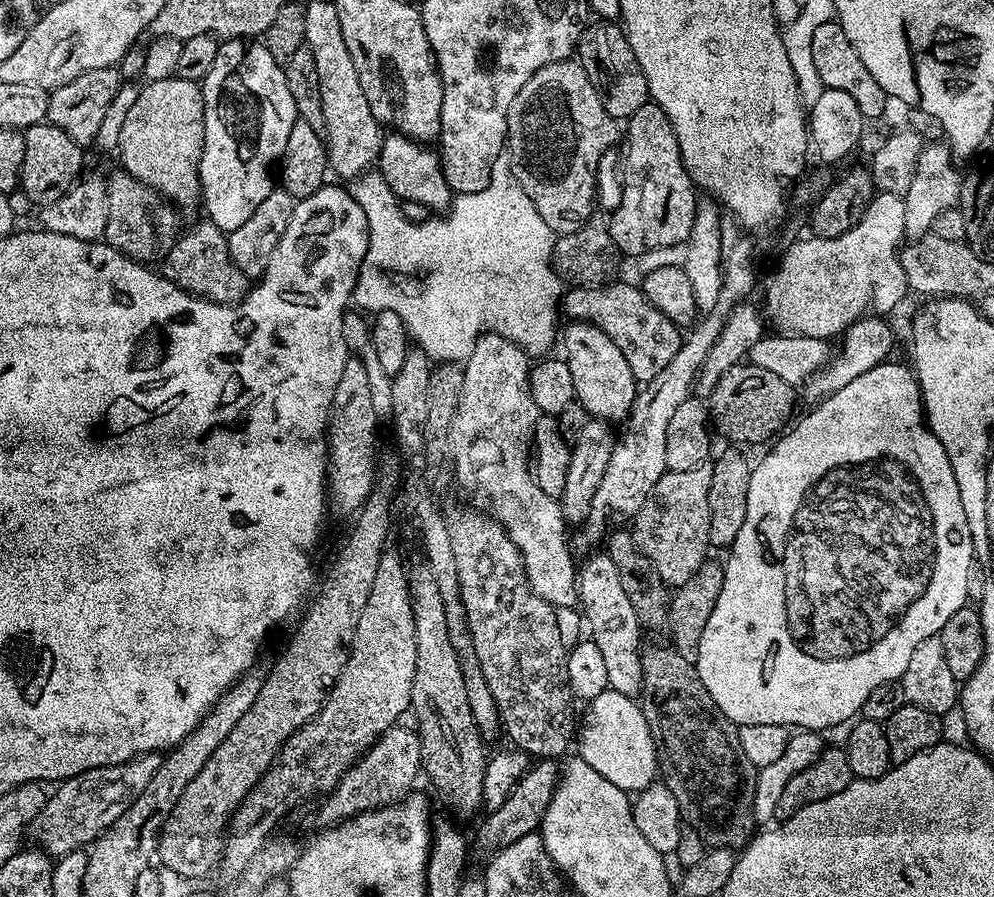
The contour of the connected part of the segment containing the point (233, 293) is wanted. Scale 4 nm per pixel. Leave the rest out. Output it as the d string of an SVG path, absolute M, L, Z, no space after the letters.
M207 218L201 220L201 224L194 225L189 232L184 230L177 235L176 244L165 254L162 261L162 274L167 280L174 282L177 288L190 293L191 296L199 296L201 300L213 300L216 304L238 304L248 294L250 277L242 274L238 266L234 266L225 232L218 226L214 226L211 220Z

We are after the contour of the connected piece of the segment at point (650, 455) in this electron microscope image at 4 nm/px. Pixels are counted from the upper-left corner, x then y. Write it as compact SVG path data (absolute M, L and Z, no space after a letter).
M748 238L736 241L725 253L722 262L723 284L721 293L714 306L705 313L692 327L692 331L683 337L678 354L674 354L669 365L657 377L645 381L637 391L631 410L623 423L622 434L615 439L610 456L610 463L595 491L592 507L579 527L576 536L578 545L586 548L595 547L599 539L603 539L610 514L634 516L643 502L649 497L650 491L664 472L666 464L666 427L671 416L678 410L682 402L691 397L690 388L695 385L700 368L704 365L710 350L716 345L721 330L724 329L728 316L739 303L743 303L754 288L756 282L756 246Z

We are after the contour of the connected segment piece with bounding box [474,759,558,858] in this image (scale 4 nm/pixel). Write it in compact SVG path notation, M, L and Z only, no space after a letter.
M541 759L539 762L533 763L528 771L517 781L513 786L512 792L502 802L502 806L487 813L484 821L476 828L476 844L474 840L474 852L483 858L491 858L496 853L502 851L506 846L510 846L514 842L518 842L518 838L526 838L533 835L539 829L542 818L546 814L546 810L552 801L552 795L556 789L556 782L558 779L558 768L551 759Z

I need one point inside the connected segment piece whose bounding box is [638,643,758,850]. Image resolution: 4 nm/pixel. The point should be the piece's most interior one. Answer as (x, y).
(699, 752)

